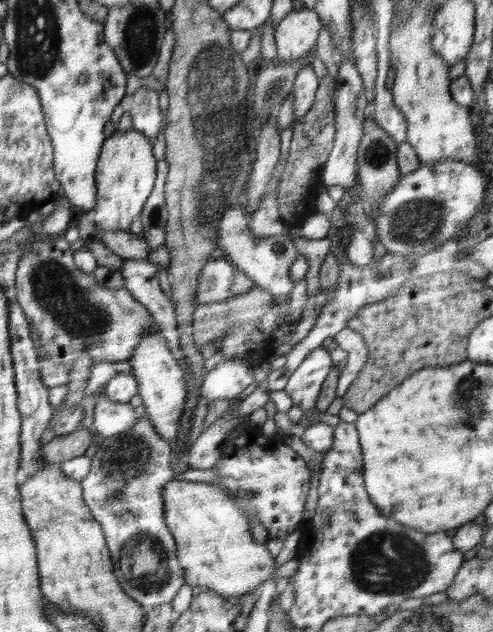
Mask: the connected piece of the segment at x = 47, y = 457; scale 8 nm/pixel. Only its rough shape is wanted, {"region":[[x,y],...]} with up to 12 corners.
{"region":[[76,429],[43,444],[46,464],[82,456],[92,444],[92,431]]}

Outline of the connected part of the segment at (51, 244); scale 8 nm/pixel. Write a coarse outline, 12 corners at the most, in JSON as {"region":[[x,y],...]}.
{"region":[[71,244],[23,245],[11,297],[44,360],[127,362],[154,317],[80,271]]}

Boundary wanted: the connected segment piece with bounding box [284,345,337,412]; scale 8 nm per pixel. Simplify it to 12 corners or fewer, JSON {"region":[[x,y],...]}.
{"region":[[320,345],[285,392],[303,412],[316,406],[336,358]]}

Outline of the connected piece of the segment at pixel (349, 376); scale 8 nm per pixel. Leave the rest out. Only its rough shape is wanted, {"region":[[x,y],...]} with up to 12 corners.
{"region":[[350,329],[334,336],[348,363],[339,375],[336,398],[364,367],[368,348],[362,334]]}

